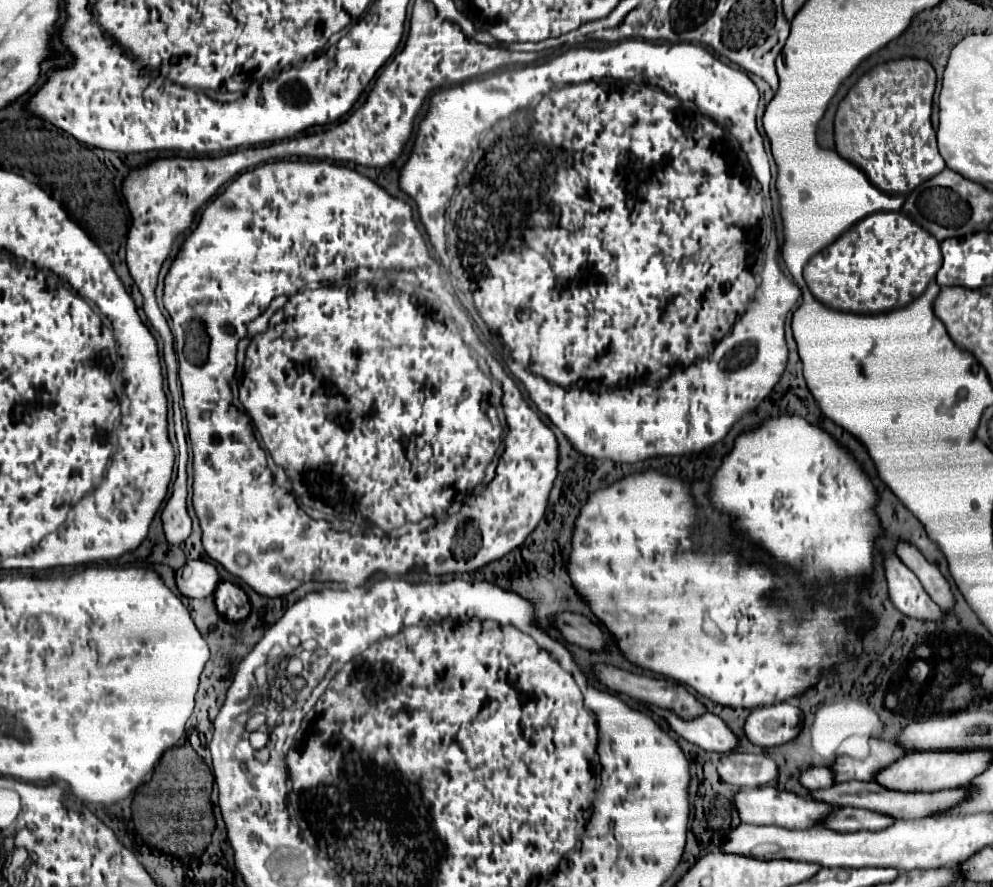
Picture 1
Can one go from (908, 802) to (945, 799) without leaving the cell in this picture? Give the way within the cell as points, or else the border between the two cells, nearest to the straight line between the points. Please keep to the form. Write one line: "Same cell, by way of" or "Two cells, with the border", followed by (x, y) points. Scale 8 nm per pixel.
Same cell, by way of (927, 803)

